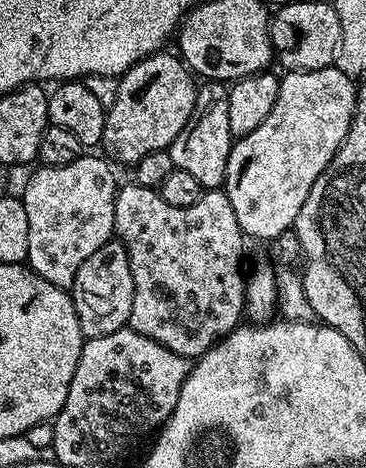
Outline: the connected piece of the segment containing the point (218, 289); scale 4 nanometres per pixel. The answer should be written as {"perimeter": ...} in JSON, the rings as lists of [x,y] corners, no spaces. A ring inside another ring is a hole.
{"perimeter":[[[128,182],[115,194],[115,236],[129,254],[133,274],[135,293],[127,319],[131,332],[161,342],[173,354],[198,358],[240,327],[245,316],[245,272],[239,269],[239,263],[243,260],[245,237],[226,191],[204,190],[193,206],[169,206],[156,189]]]}

